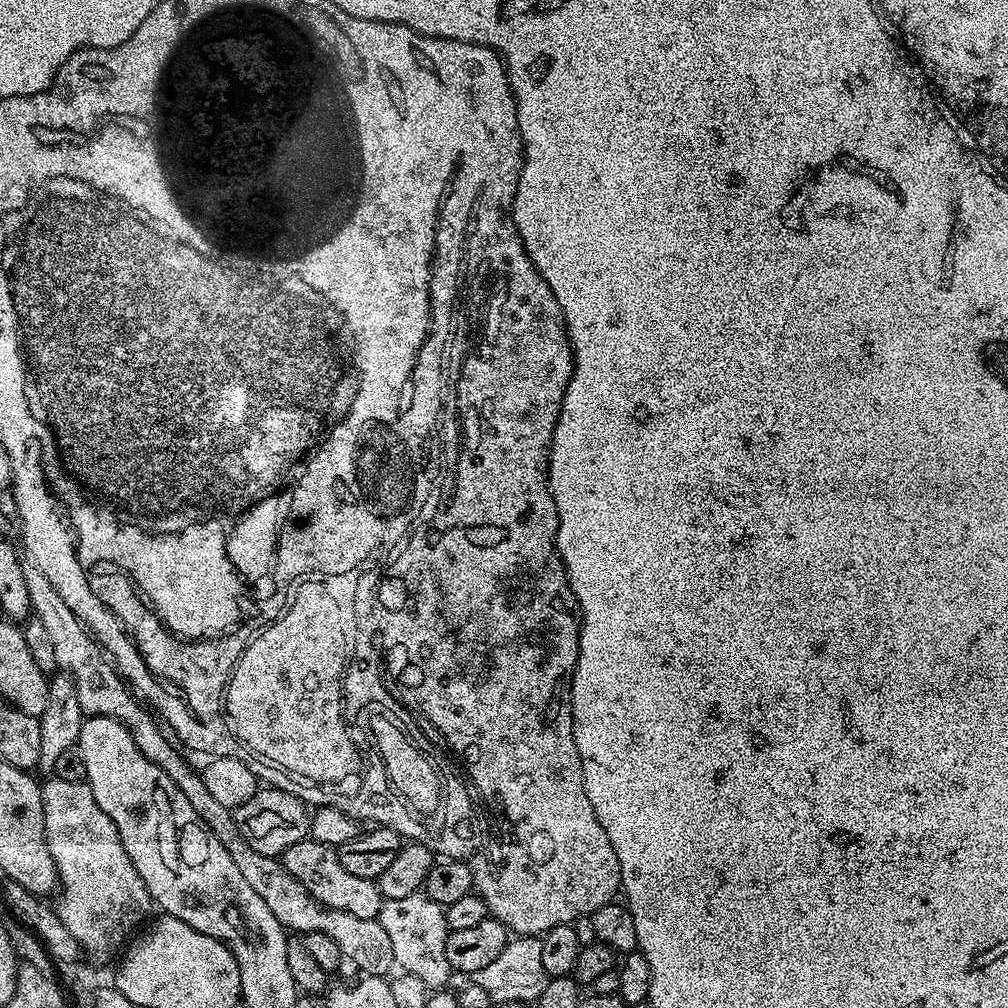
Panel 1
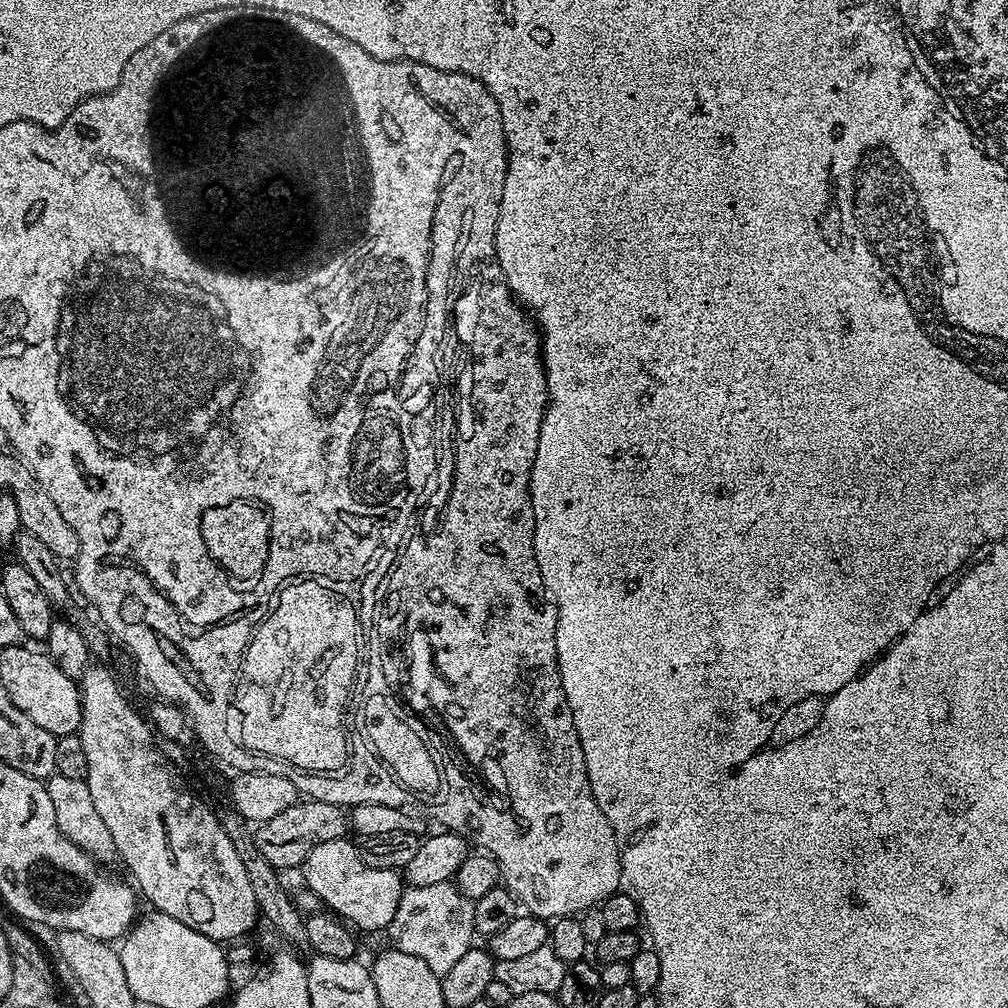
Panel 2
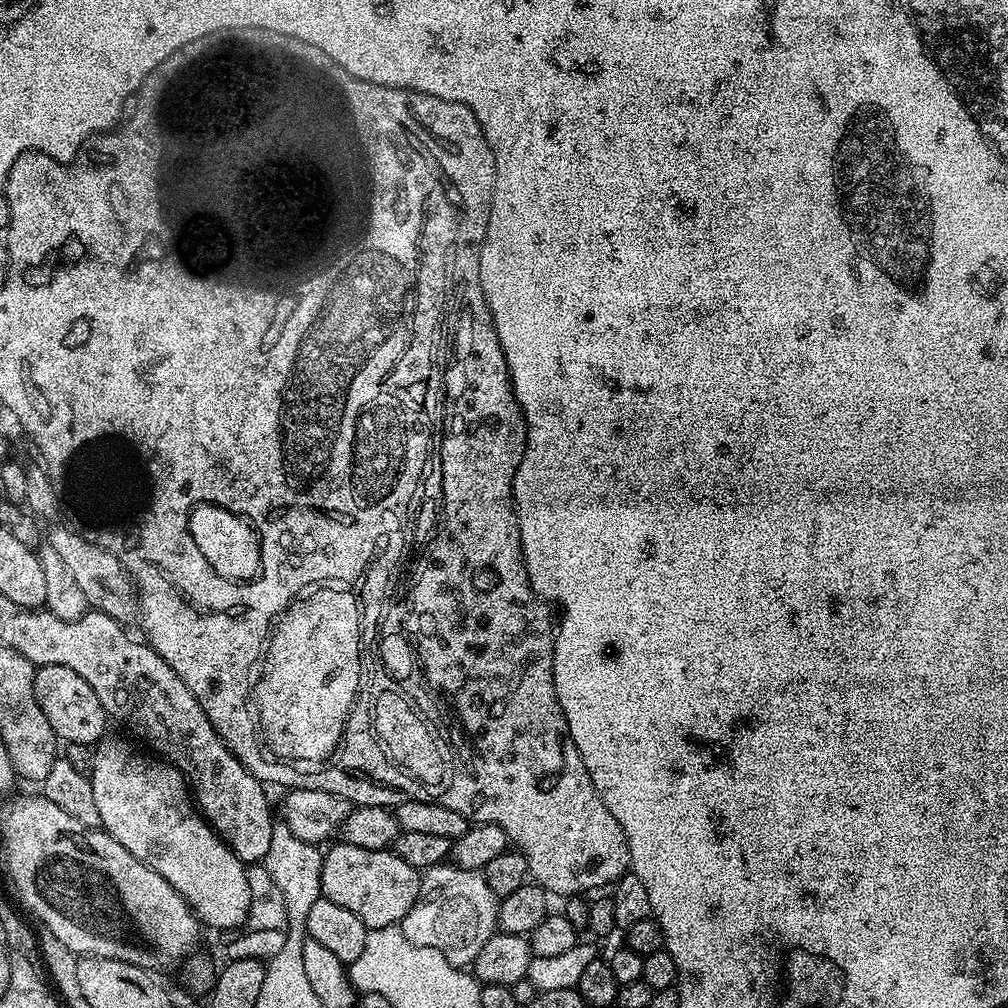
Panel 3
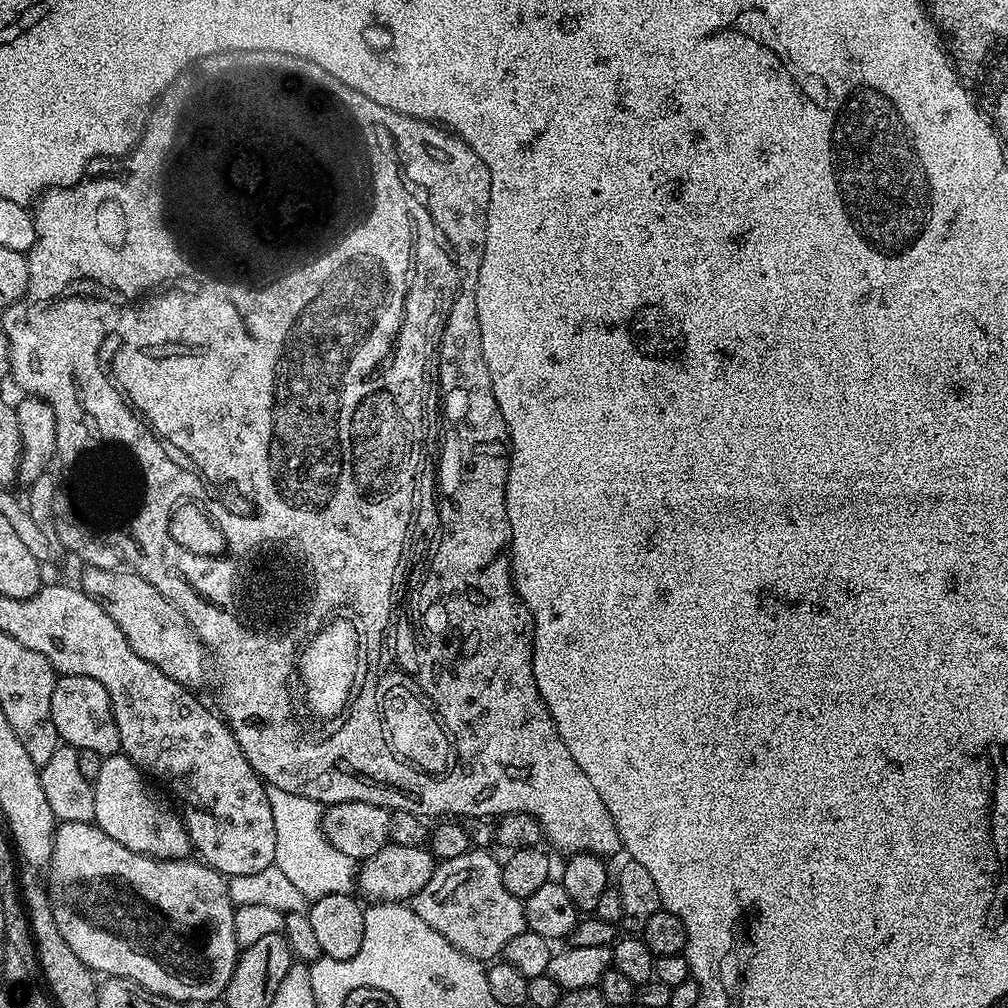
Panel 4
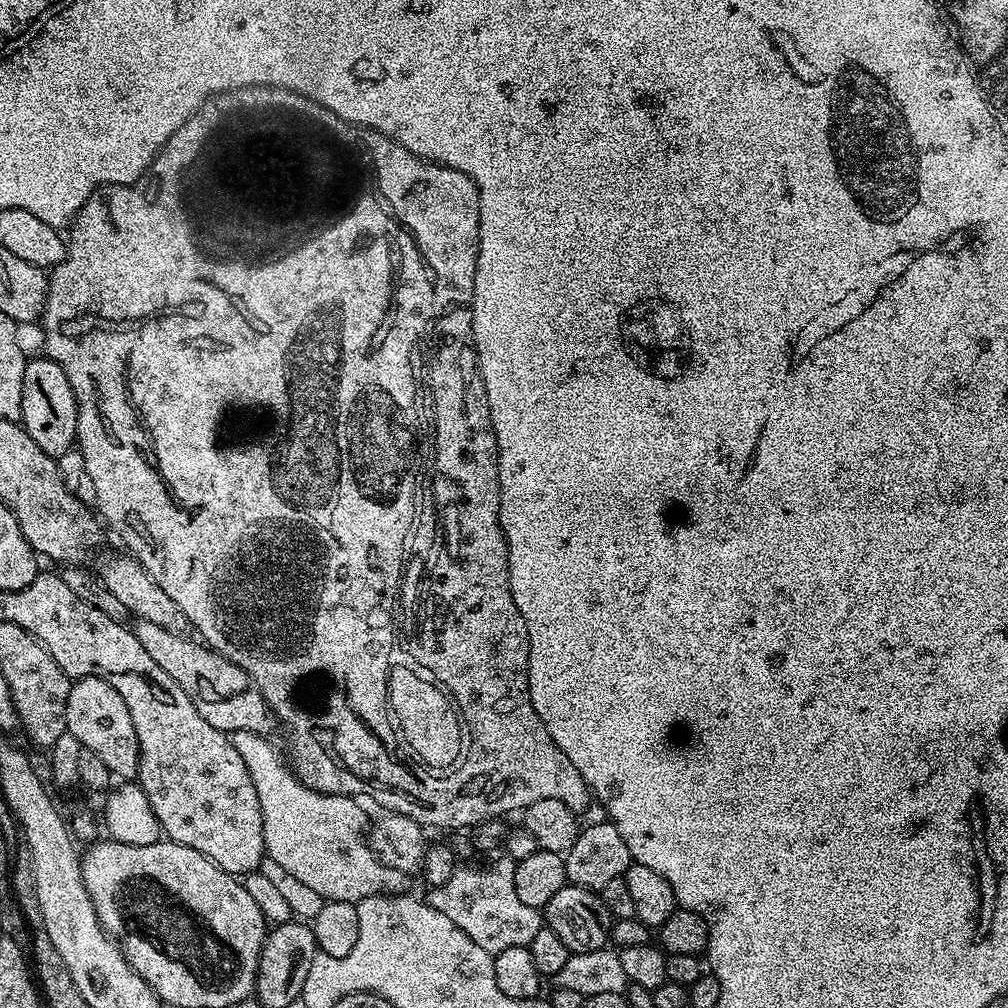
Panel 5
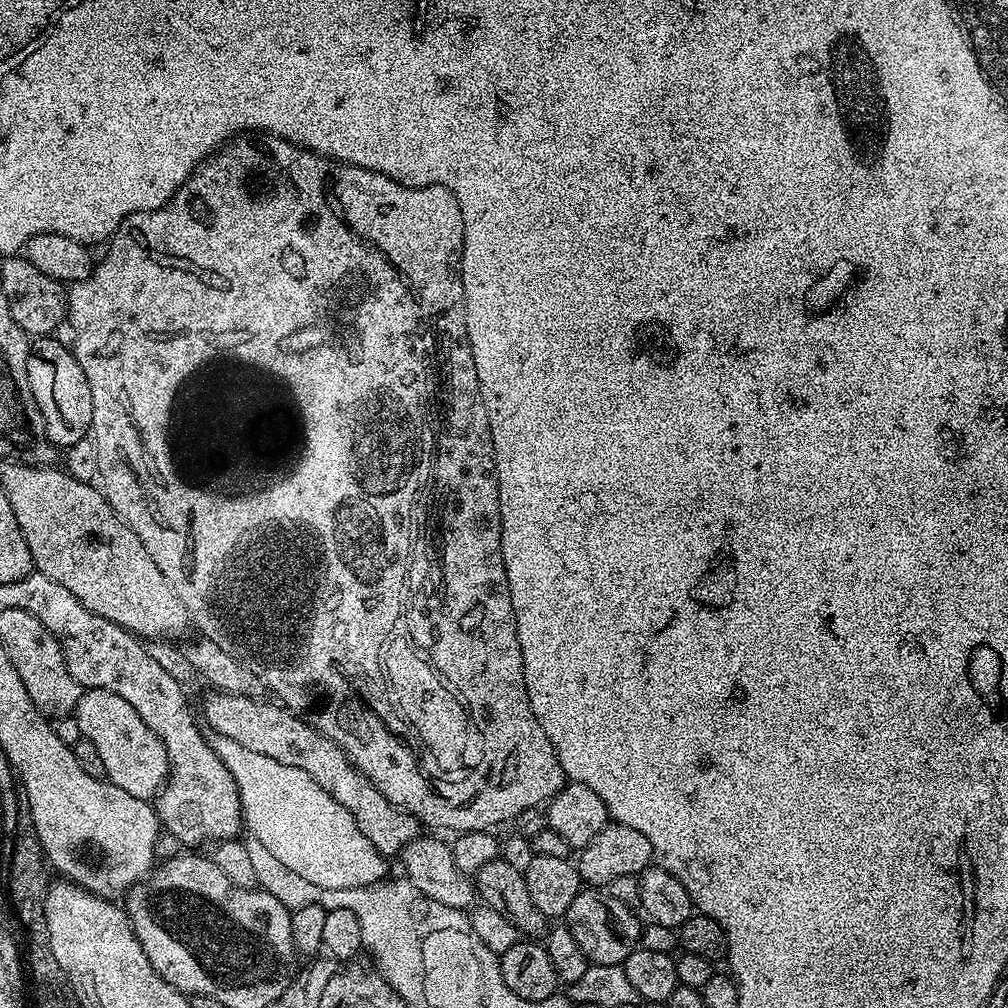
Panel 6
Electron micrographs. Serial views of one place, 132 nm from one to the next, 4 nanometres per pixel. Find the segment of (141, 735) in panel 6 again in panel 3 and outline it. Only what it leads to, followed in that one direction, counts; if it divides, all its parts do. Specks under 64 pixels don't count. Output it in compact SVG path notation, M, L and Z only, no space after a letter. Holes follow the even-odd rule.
M42 664L37 667L34 678L34 698L38 698L38 706L42 706L42 714L46 714L50 726L57 737L65 745L95 745L106 734L104 727L110 724L110 717L104 711L102 702L98 702L98 694L79 674L74 674L70 666L61 664Z

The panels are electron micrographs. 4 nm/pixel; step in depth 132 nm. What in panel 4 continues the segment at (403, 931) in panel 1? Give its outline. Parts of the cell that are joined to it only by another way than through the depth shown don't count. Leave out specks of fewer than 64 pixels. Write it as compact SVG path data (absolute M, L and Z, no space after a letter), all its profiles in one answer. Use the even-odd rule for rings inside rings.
M469 850L466 854L458 854L458 858L450 858L449 860L441 860L436 865L434 874L430 878L430 882L426 882L426 886L422 886L422 890L418 890L418 894L413 896L410 901L411 908L416 911L418 918L422 918L422 922L426 922L426 926L430 926L434 930L438 930L438 934L442 934L442 938L446 938L446 942L450 942L450 946L454 946L458 950L462 950L467 956L473 956L481 962L492 962L503 953L504 948L514 938L518 938L518 934L522 934L527 929L528 923L524 917L524 905L517 896L510 894L510 890L506 890L506 882L502 882L502 864L498 859L492 857L493 853L488 850Z

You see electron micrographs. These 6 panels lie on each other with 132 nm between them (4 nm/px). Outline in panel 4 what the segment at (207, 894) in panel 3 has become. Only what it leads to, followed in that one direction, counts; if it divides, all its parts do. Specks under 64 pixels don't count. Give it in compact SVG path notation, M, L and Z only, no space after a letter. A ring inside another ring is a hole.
M106 756L94 781L94 823L110 834L114 842L122 842L126 850L165 860L182 860L193 847L181 813L177 809L175 812L167 799L169 797L128 756Z

